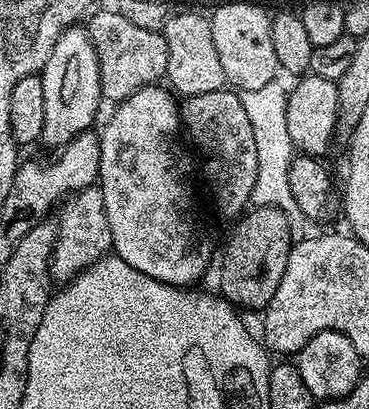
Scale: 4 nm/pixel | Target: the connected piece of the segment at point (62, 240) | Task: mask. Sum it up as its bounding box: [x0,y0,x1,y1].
[49,187,113,282]

